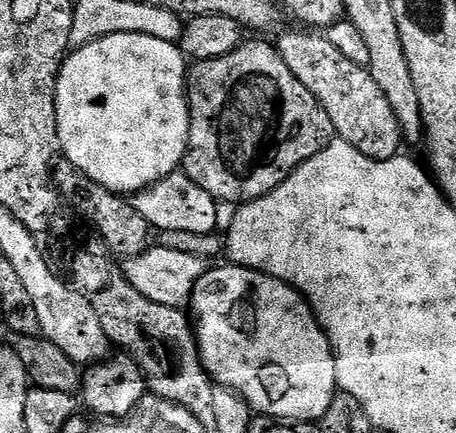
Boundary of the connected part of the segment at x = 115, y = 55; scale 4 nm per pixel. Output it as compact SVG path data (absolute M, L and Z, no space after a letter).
M115 34L73 49L56 81L59 149L74 168L116 194L131 196L181 169L188 150L185 55L179 45L154 36Z

